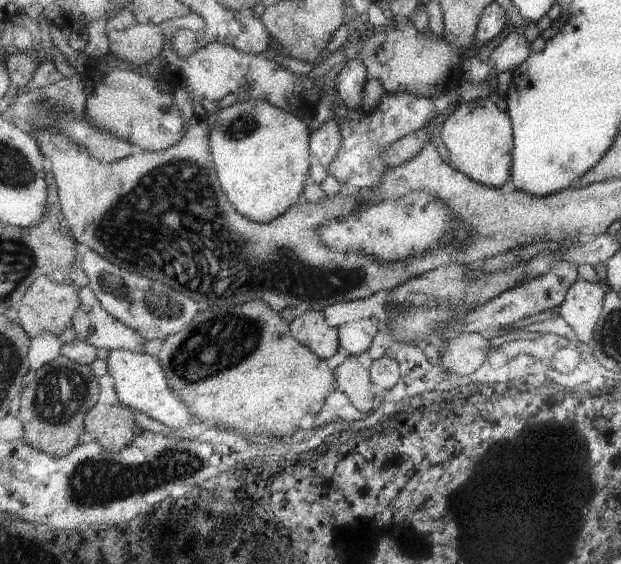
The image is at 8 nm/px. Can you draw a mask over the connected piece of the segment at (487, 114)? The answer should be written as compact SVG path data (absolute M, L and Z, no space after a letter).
M479 98L456 105L453 113L446 118L442 126L441 139L450 153L450 164L459 172L471 177L471 180L495 189L503 188L509 180L512 180L515 140L513 124L509 114L505 110L499 110L490 98Z

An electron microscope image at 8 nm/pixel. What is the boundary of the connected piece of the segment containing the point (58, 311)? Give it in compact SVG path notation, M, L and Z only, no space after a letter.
M41 276L25 294L25 310L21 312L19 322L32 337L41 336L41 332L52 332L59 336L64 330L74 327L73 317L81 306L80 291L73 284L59 284L49 276Z

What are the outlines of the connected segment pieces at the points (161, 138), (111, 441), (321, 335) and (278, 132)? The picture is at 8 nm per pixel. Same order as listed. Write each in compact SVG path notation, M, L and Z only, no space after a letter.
M113 70L113 76L105 76L93 88L88 100L89 120L96 128L128 140L138 151L161 152L177 146L185 138L188 124L185 124L184 114L175 104L173 94L159 90L158 85L156 74L137 76L127 70Z
M97 403L85 417L86 435L97 439L112 453L127 448L140 431L135 425L134 410L123 404Z
M309 310L295 318L290 327L292 335L322 359L327 360L337 354L340 332L328 322L325 312Z
M257 96L221 108L216 116L215 125L210 130L210 146L218 176L229 200L232 201L237 212L252 221L268 223L277 220L297 204L304 194L305 180L312 174L309 172L314 163L310 148L311 130L288 110L277 108L269 100Z

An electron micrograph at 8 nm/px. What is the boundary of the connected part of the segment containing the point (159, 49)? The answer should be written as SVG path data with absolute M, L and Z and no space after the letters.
M145 21L123 30L108 29L109 50L121 60L137 66L147 65L151 58L161 55L168 41L161 26Z

